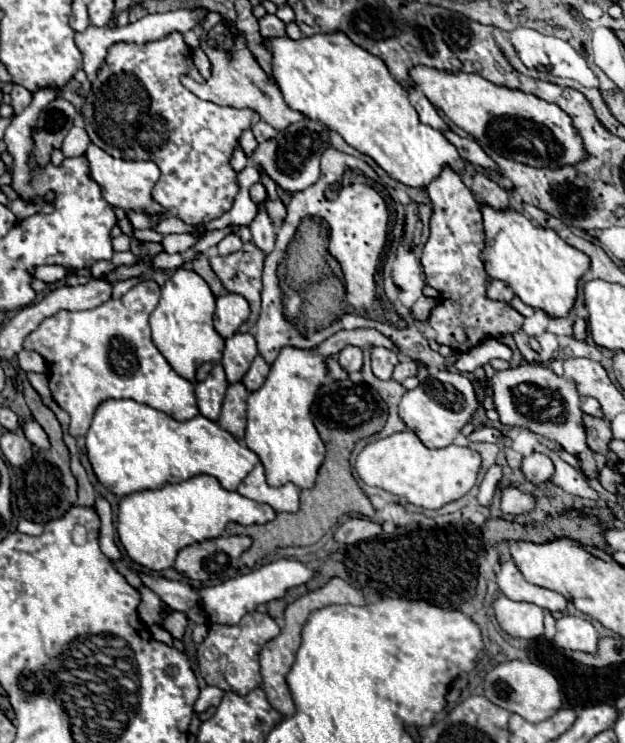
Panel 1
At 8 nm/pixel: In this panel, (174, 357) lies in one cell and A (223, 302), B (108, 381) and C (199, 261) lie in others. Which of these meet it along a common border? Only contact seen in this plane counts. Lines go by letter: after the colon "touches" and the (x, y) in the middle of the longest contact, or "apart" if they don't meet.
A: touches (213, 321)
B: touches (157, 348)
C: touches (205, 282)

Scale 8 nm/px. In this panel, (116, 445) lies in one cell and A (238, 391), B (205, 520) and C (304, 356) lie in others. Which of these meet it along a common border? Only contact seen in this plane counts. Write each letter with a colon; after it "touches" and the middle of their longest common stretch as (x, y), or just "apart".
A: touches (228, 432)
B: touches (183, 480)
C: touches (251, 450)

